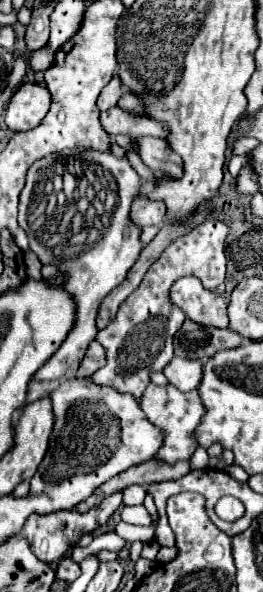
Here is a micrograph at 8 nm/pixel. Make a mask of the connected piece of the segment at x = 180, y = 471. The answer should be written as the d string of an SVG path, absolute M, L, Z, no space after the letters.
M150 460L150 462L142 462L140 466L130 466L128 470L124 470L124 474L118 474L116 478L110 478L108 482L104 482L104 486L98 486L94 492L92 492L92 496L90 498L86 498L84 502L80 502L78 506L76 506L76 510L78 512L88 512L90 508L94 508L96 504L100 504L106 496L110 496L110 494L114 494L116 490L124 490L124 488L128 488L128 486L132 486L132 484L140 484L140 486L150 486L150 484L154 484L154 482L164 482L164 480L178 480L178 478L182 478L184 474L188 474L190 472L190 462L186 460L186 462L176 462L174 466L172 464L166 464L166 462L154 462L154 460Z

